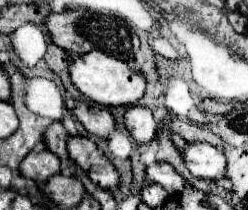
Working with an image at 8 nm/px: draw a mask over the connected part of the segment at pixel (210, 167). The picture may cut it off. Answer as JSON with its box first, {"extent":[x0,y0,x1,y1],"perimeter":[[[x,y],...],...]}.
{"extent":[182,142,226,180],"perimeter":[[[192,142],[182,154],[188,170],[198,178],[222,180],[226,178],[226,156],[212,144]]]}

